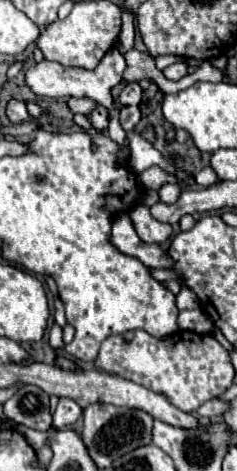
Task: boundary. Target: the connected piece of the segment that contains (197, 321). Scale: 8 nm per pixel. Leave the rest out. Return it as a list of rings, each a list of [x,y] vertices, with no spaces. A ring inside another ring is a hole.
[[[200,309],[180,311],[180,315],[178,315],[178,327],[186,329],[186,331],[194,331],[194,333],[210,333],[212,331],[212,321]]]

